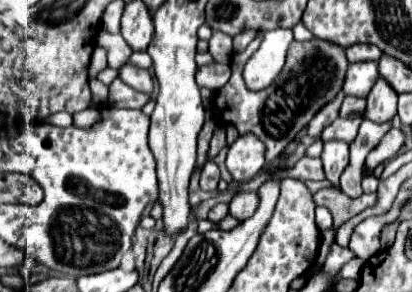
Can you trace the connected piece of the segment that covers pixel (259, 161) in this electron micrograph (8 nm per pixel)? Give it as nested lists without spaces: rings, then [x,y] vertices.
[[[253,133],[239,135],[227,151],[227,169],[235,181],[253,179],[265,165],[265,145]]]

